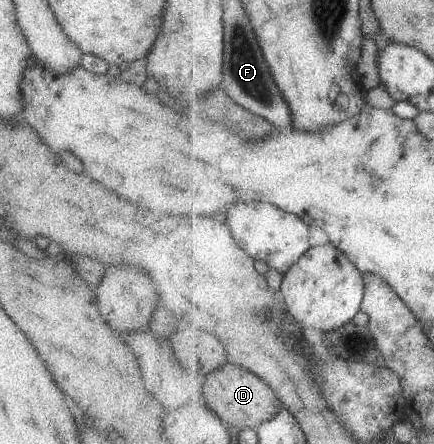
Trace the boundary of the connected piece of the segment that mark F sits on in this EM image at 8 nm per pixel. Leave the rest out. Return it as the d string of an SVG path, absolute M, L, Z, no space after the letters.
M226 29L226 45L224 58L224 88L230 97L244 107L253 111L256 116L268 119L275 128L292 125L294 117L290 105L286 105L286 97L276 85L268 60L264 57L262 47L258 45L254 29Z

